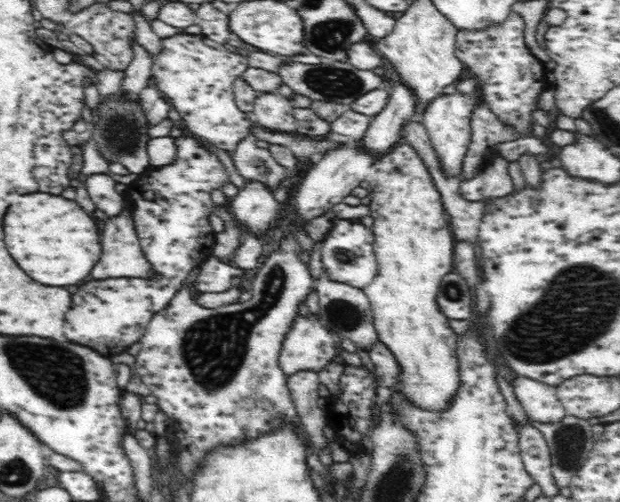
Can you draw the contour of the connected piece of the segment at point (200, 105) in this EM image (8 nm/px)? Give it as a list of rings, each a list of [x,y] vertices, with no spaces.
[[[184,29],[161,38],[161,43],[162,54],[153,60],[151,68],[152,82],[156,82],[159,92],[164,92],[172,100],[172,106],[183,118],[189,132],[206,138],[231,154],[238,141],[248,136],[249,128],[254,125],[237,107],[233,94],[236,80],[250,67],[248,57],[231,52],[224,43],[213,41],[202,33],[191,34]]]

